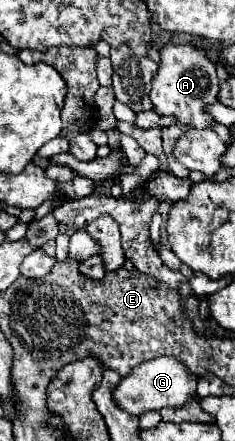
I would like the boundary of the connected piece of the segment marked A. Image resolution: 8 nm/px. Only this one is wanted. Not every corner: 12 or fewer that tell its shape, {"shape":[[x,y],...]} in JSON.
{"shape":[[165,44],[149,98],[159,114],[207,128],[215,64],[193,44]]}

